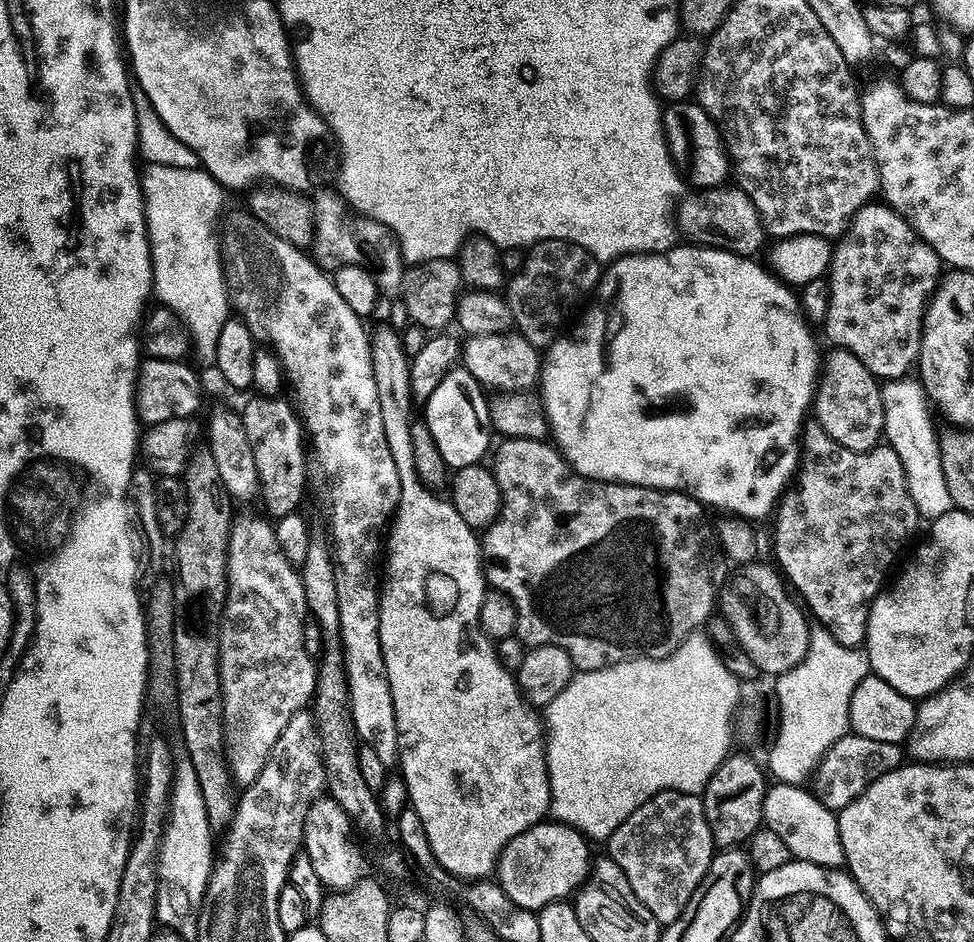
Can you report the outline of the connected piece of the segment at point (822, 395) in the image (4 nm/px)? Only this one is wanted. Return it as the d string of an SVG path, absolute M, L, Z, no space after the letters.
M833 347L828 357L823 357L814 389L814 418L846 450L863 454L881 443L884 434L884 407L880 393L881 381L862 366L850 350Z

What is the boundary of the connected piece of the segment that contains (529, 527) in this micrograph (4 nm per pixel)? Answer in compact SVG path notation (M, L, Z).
M504 438L499 441L496 452L496 464L494 463L494 471L496 474L496 481L498 482L498 490L500 491L500 513L496 515L494 523L489 524L482 532L482 556L484 569L484 578L489 589L506 594L510 598L510 602L516 611L516 631L515 635L519 636L520 641L529 649L536 647L560 647L565 651L567 659L570 661L571 667L576 672L593 672L599 668L605 668L611 664L617 664L623 660L639 660L642 656L649 656L650 658L662 658L668 656L687 638L691 632L697 631L708 620L708 615L714 612L718 604L718 597L720 595L720 588L724 585L726 579L726 571L724 572L724 564L726 564L726 557L721 551L720 541L717 539L717 529L714 527L713 521L708 521L705 505L701 504L699 500L688 495L687 492L669 492L662 488L643 488L637 484L613 484L606 480L591 480L588 476L578 474L569 466L567 460L560 455L559 451L551 443L545 442L540 438Z

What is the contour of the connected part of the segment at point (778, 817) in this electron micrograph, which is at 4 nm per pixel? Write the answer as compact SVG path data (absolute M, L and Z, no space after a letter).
M810 792L786 794L782 800L770 798L765 801L765 823L786 843L793 859L808 861L826 870L836 870L845 865L836 817Z

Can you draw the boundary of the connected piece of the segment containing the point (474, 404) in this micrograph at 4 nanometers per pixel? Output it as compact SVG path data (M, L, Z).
M454 366L444 375L434 394L430 394L430 398L422 406L422 412L423 423L430 434L434 434L434 442L449 469L481 463L488 447L489 452L493 447L494 429L488 413L488 396L485 389L463 366Z

